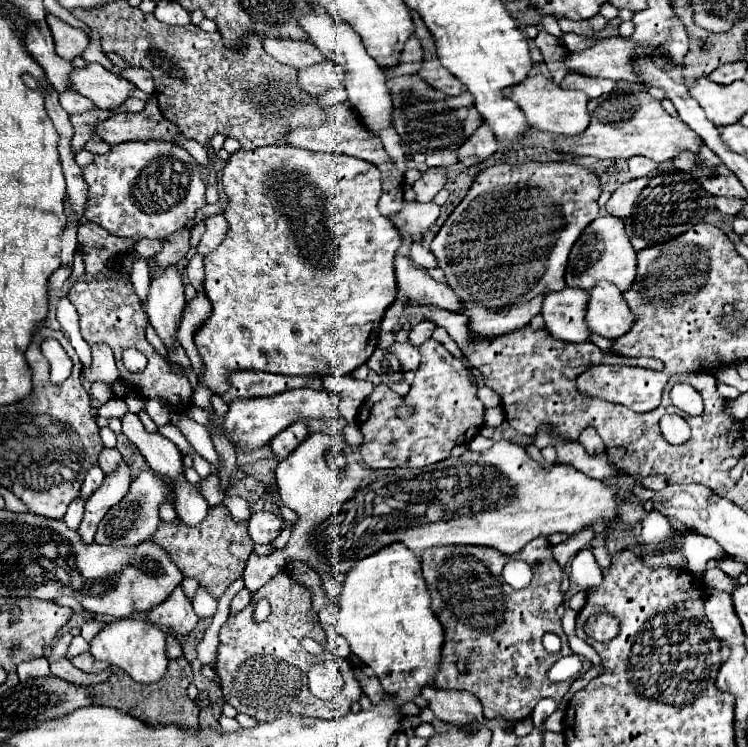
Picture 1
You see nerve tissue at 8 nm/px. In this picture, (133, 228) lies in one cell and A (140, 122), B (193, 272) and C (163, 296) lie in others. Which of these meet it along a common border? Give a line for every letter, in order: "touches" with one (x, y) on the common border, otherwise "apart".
A: touches (146, 139)
B: apart
C: apart

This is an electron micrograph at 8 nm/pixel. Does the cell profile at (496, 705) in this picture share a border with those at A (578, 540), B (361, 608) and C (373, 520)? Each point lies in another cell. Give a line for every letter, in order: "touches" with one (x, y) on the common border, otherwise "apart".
A: touches (555, 559)
B: touches (434, 615)
C: touches (483, 546)

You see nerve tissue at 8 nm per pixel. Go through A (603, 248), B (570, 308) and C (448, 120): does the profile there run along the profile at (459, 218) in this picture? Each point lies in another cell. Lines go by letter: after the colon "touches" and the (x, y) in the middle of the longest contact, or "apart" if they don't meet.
A: touches (573, 245)
B: touches (546, 294)
C: apart

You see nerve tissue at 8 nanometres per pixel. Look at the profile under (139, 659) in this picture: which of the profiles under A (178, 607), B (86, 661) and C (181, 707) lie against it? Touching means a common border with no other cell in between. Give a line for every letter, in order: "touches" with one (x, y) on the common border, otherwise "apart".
A: touches (151, 621)
B: touches (99, 660)
C: touches (143, 683)

